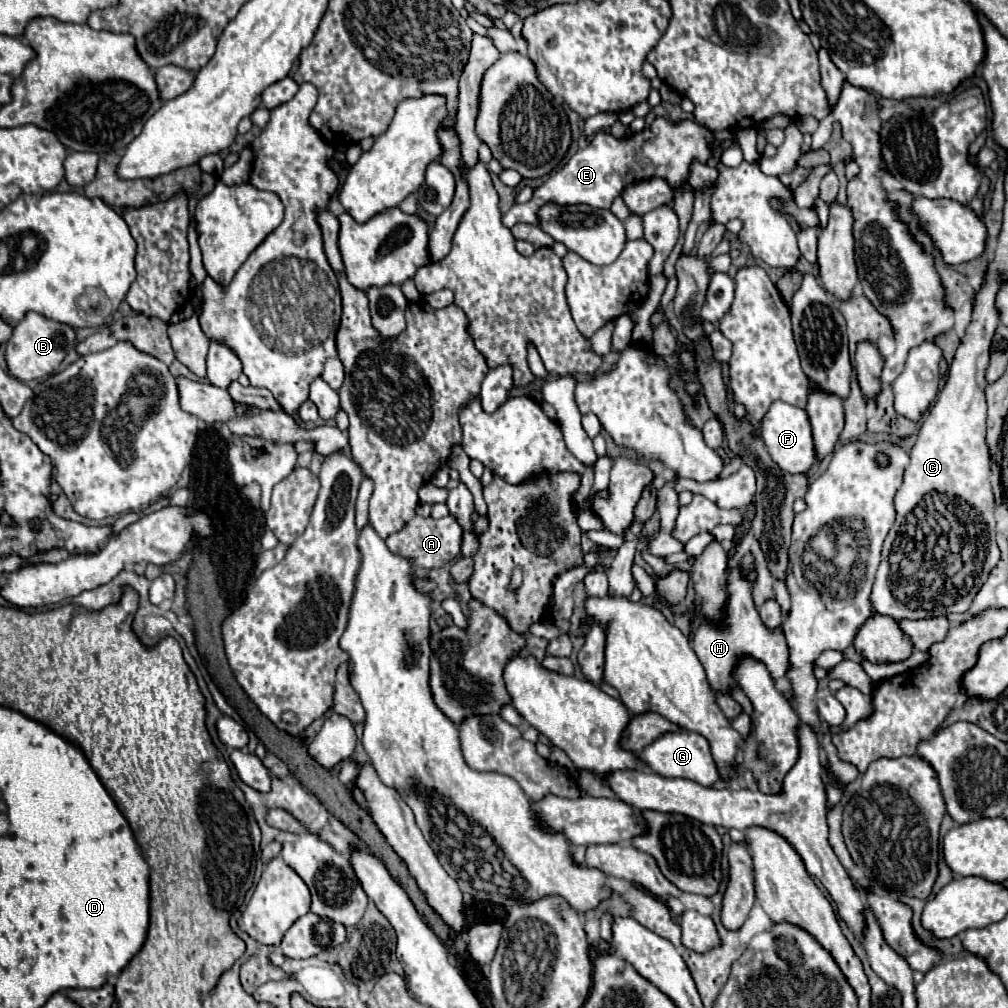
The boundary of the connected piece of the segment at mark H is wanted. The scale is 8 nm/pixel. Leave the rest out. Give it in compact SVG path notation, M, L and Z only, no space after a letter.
M734 566L730 580L728 580L728 604L726 604L726 618L722 628L710 626L710 624L702 624L700 630L696 632L694 640L692 640L692 648L698 656L698 660L702 662L706 674L708 674L708 682L716 692L724 692L724 688L728 684L734 684L732 680L732 670L736 666L736 662L740 660L740 656L748 654L752 658L758 658L760 662L764 662L772 674L772 678L780 678L786 672L788 666L788 650L786 650L786 640L782 638L780 630L766 630L766 626L762 626L762 620L758 616L758 610L754 608L754 600L752 600L752 586L750 582L746 582L746 578L742 578L738 566Z

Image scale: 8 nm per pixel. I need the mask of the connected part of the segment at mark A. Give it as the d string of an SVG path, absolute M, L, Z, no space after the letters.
M414 516L410 522L406 522L406 526L402 530L390 534L384 542L386 542L388 550L394 550L394 554L400 554L398 550L402 550L402 558L410 560L418 570L432 570L432 568L440 568L460 556L460 536L462 536L462 528L454 520L454 516L446 516L440 520Z

